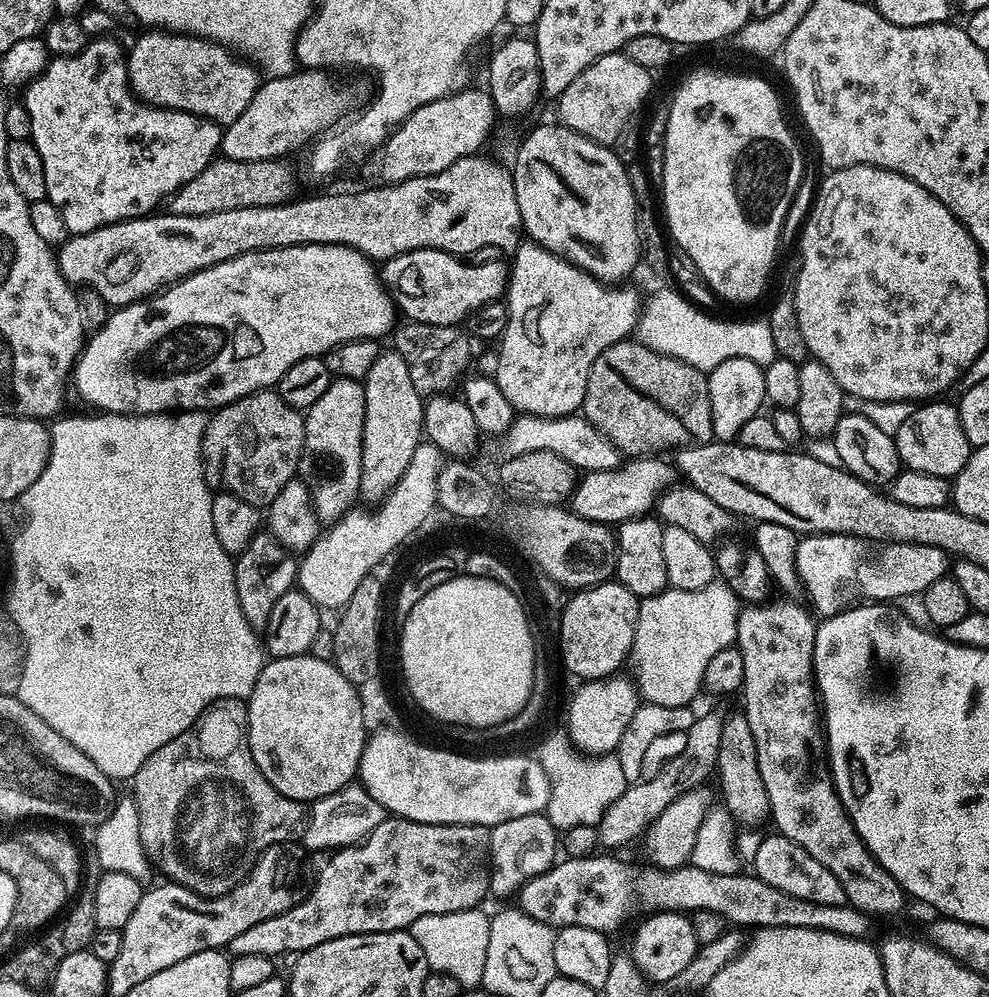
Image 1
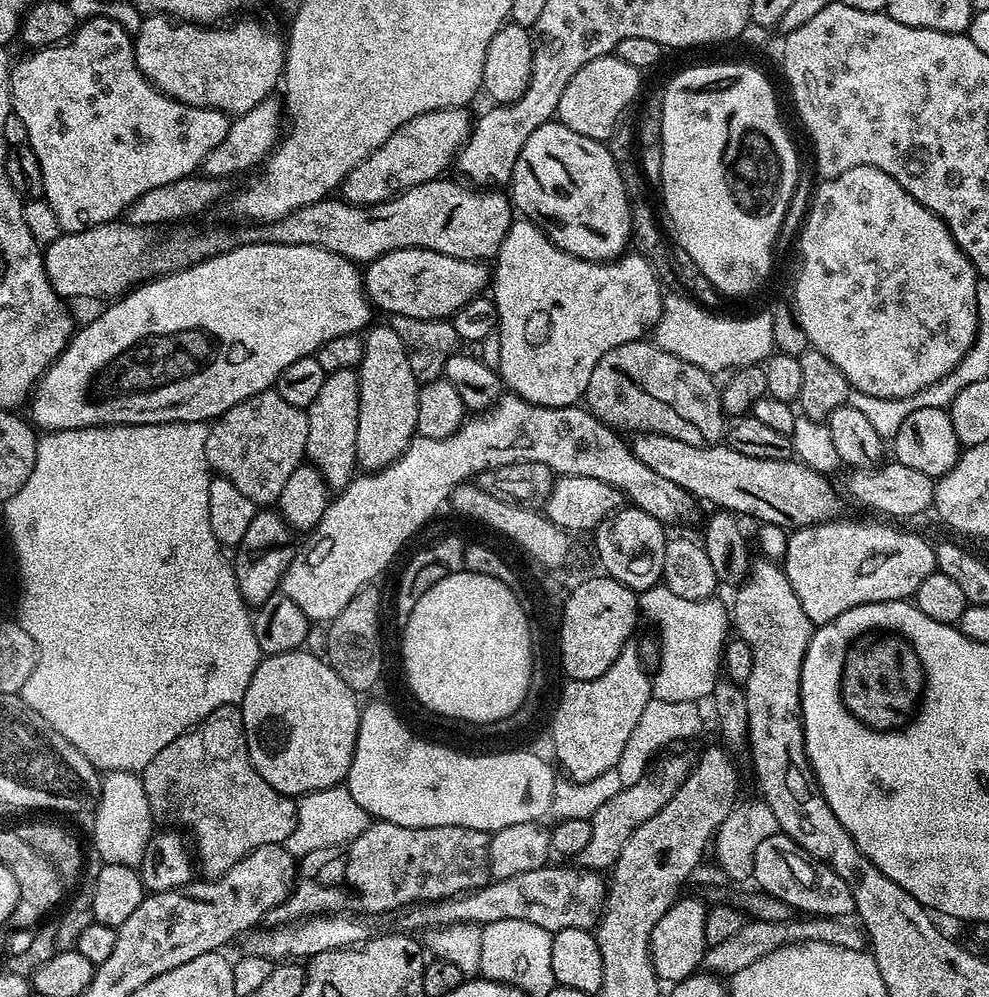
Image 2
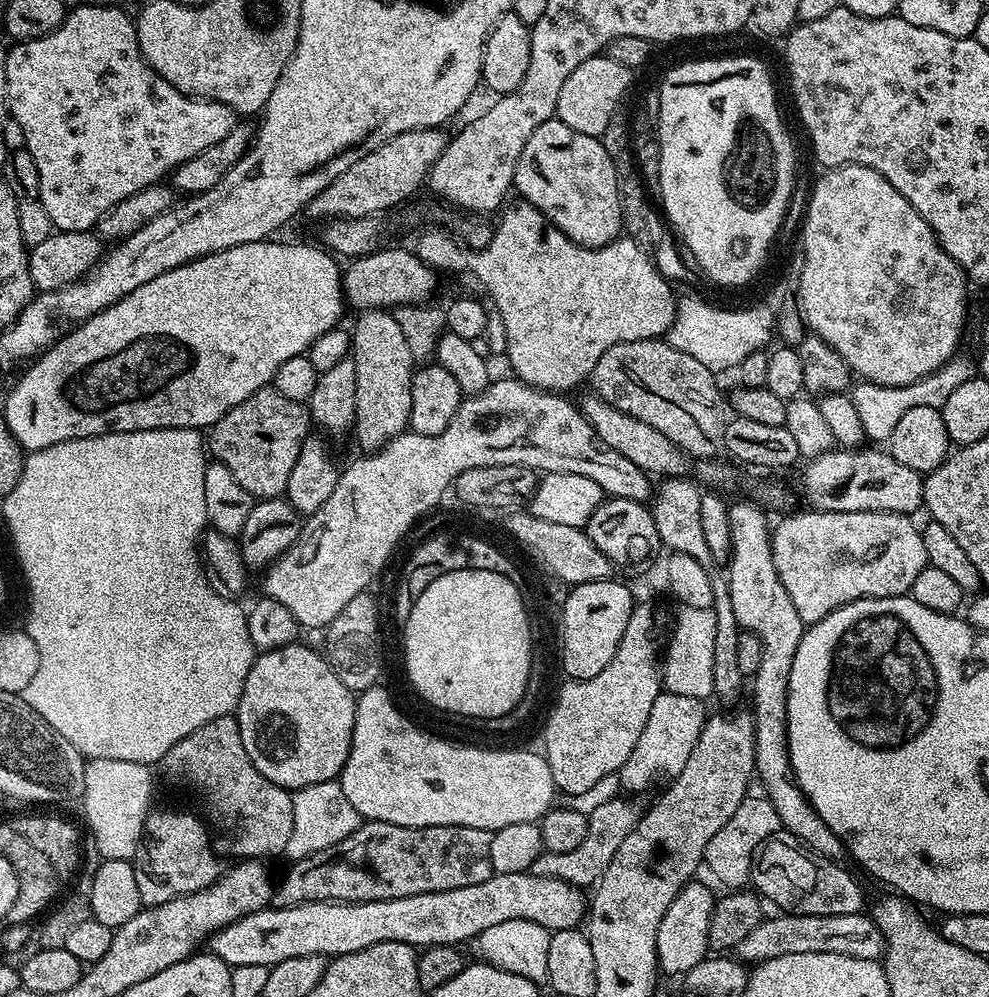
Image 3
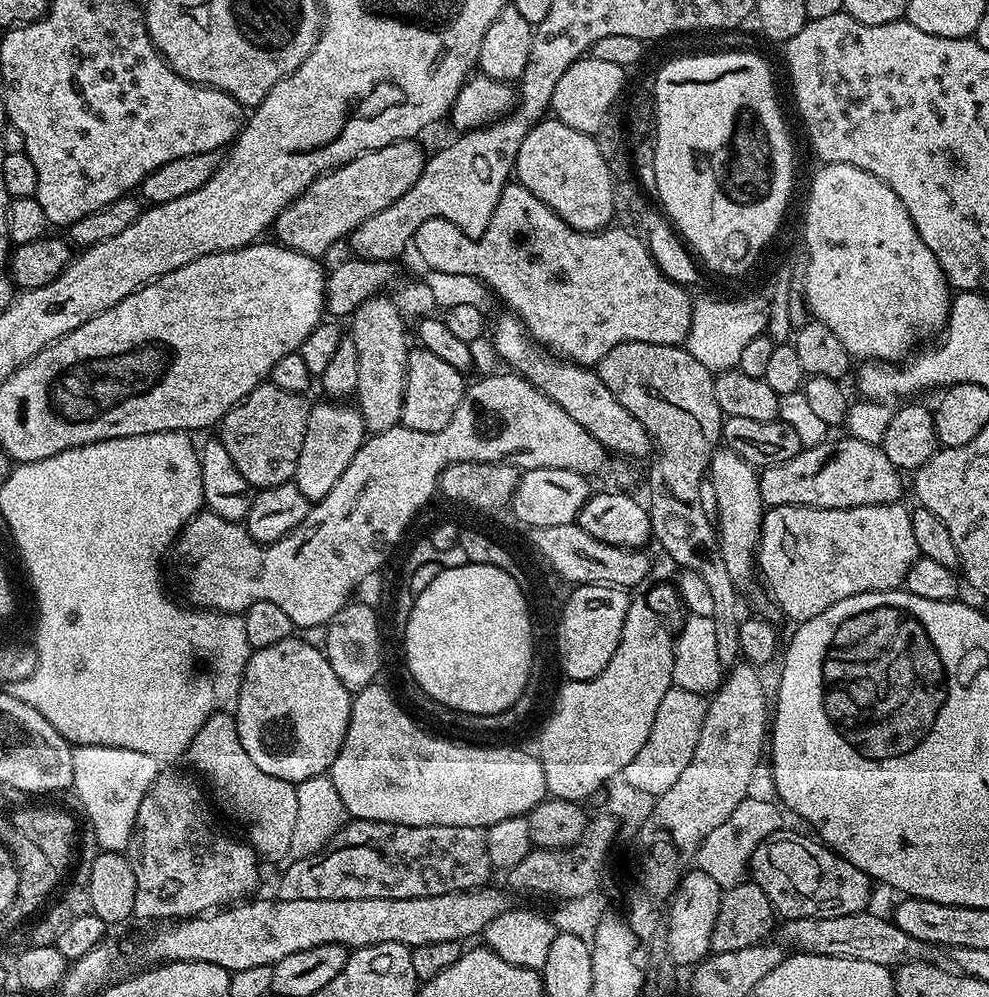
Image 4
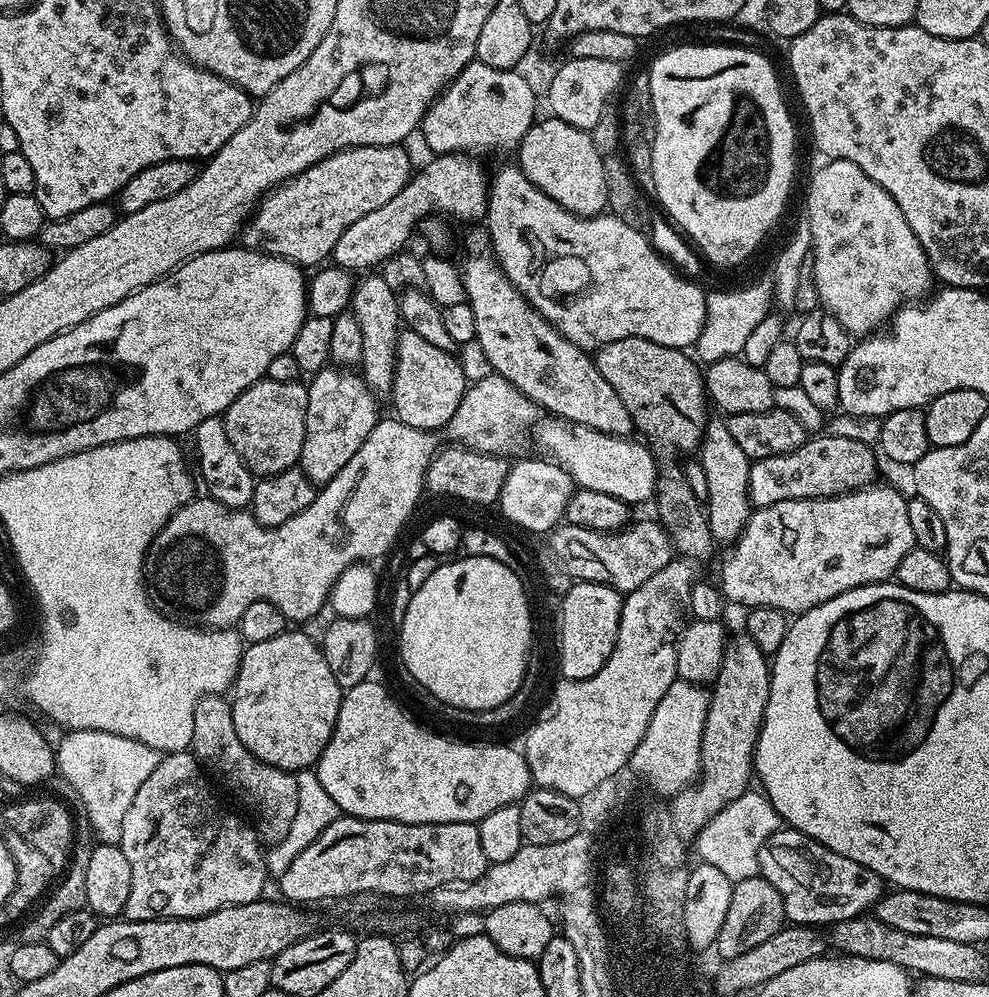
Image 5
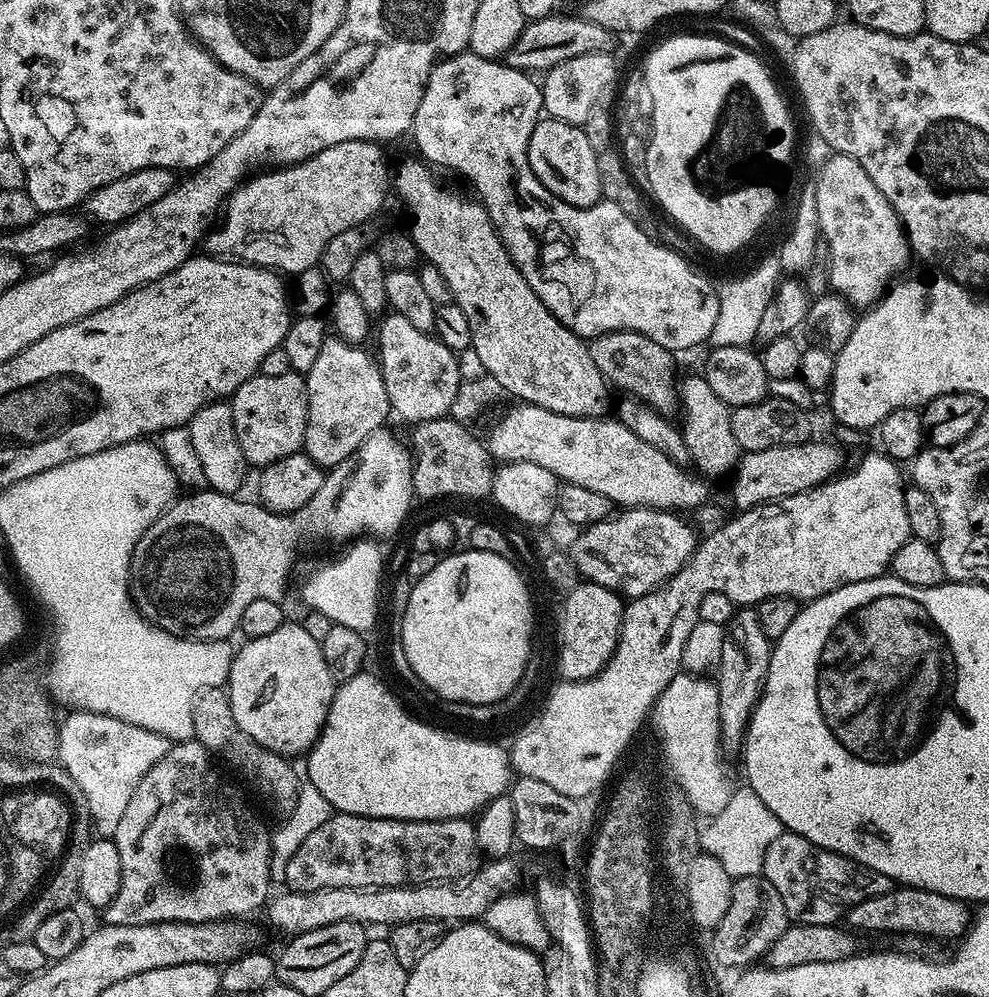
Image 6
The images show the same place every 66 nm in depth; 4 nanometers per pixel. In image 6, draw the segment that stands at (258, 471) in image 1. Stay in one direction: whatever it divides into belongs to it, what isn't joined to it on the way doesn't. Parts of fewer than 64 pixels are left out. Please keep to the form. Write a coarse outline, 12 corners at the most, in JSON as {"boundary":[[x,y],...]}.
{"boundary":[[299,372],[254,375],[230,397],[234,434],[262,470],[301,451]]}

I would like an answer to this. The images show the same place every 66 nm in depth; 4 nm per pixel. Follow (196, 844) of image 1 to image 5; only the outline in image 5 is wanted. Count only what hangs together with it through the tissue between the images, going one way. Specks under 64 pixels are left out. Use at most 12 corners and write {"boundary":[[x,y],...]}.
{"boundary":[[204,696],[191,751],[240,791],[261,841],[286,838],[298,810],[293,773],[250,754],[232,705]]}

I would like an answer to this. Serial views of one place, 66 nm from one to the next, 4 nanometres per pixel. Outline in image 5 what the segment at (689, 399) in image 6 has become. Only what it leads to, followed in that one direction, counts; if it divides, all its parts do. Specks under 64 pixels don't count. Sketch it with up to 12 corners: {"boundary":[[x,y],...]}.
{"boundary":[[723,419],[707,421],[698,459],[717,541],[735,541],[754,511],[752,461]]}

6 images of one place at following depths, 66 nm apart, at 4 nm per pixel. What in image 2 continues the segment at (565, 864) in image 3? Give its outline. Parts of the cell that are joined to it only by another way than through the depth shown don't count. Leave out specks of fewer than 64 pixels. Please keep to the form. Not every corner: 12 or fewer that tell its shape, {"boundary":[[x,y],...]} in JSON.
{"boundary":[[672,756],[602,803],[591,816],[579,867],[611,869],[622,846],[650,822],[689,761]]}

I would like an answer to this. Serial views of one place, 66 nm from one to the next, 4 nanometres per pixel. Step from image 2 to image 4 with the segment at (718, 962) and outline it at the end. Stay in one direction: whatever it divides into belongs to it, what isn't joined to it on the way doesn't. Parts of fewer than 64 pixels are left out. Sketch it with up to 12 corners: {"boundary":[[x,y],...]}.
{"boundary":[[873,910],[794,918],[779,943],[895,970],[924,942]]}

